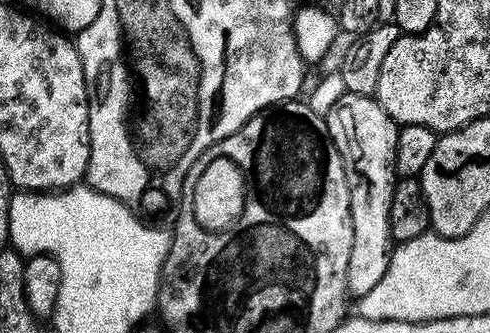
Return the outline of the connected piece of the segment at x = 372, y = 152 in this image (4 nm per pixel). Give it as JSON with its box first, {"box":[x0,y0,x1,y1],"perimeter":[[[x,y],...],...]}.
{"box":[325,93,399,296],"perimeter":[[[340,93],[340,98],[331,106],[331,111],[326,111],[325,117],[329,136],[341,152],[341,160],[345,164],[345,176],[351,193],[351,219],[353,220],[353,252],[349,252],[349,272],[347,273],[347,290],[362,296],[371,291],[385,276],[385,268],[391,259],[393,243],[389,232],[389,204],[393,200],[393,188],[397,181],[395,172],[395,149],[397,148],[397,136],[399,126],[381,108],[374,97],[365,94]]]}

